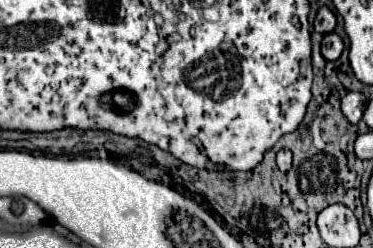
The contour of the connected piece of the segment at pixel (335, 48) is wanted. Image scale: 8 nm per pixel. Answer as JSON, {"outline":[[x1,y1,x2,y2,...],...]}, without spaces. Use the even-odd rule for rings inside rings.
{"outline":[[327,33,323,37,323,41,321,41,321,53,323,53,323,57,327,61,335,61,335,59,339,59,341,51,343,51,341,37,337,33]]}

